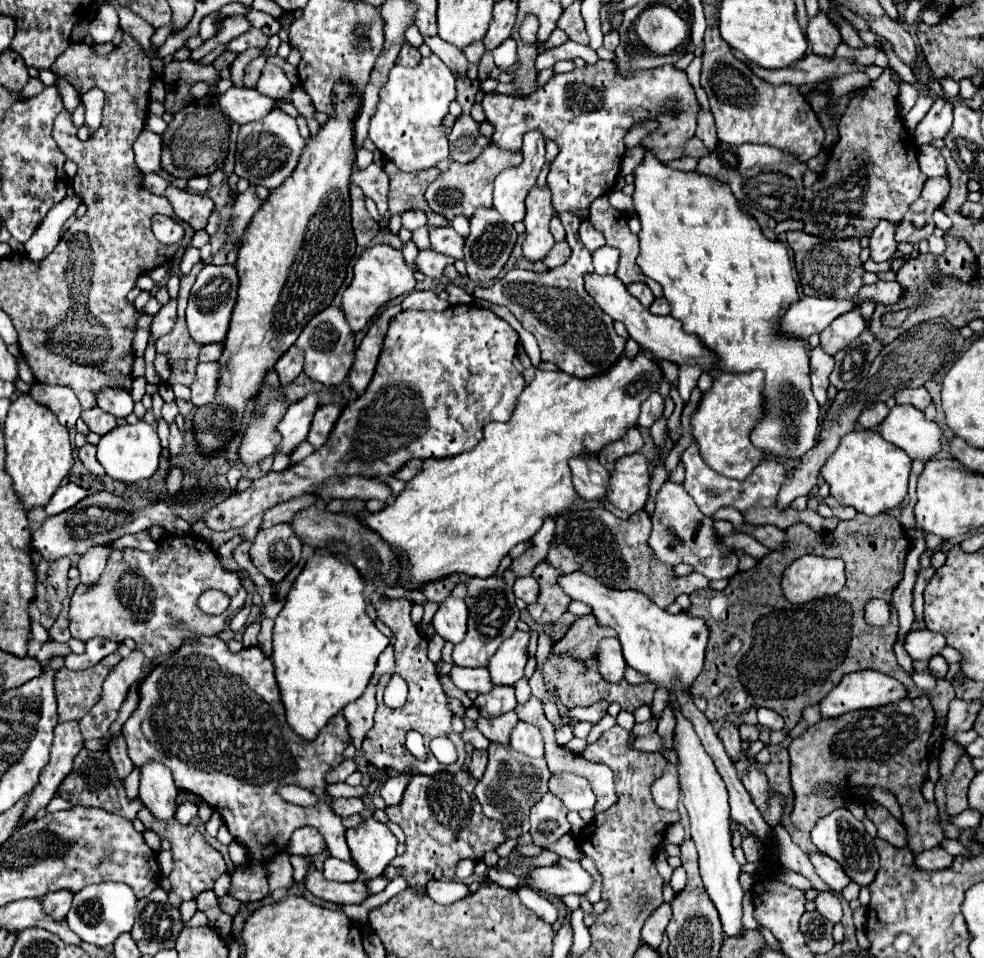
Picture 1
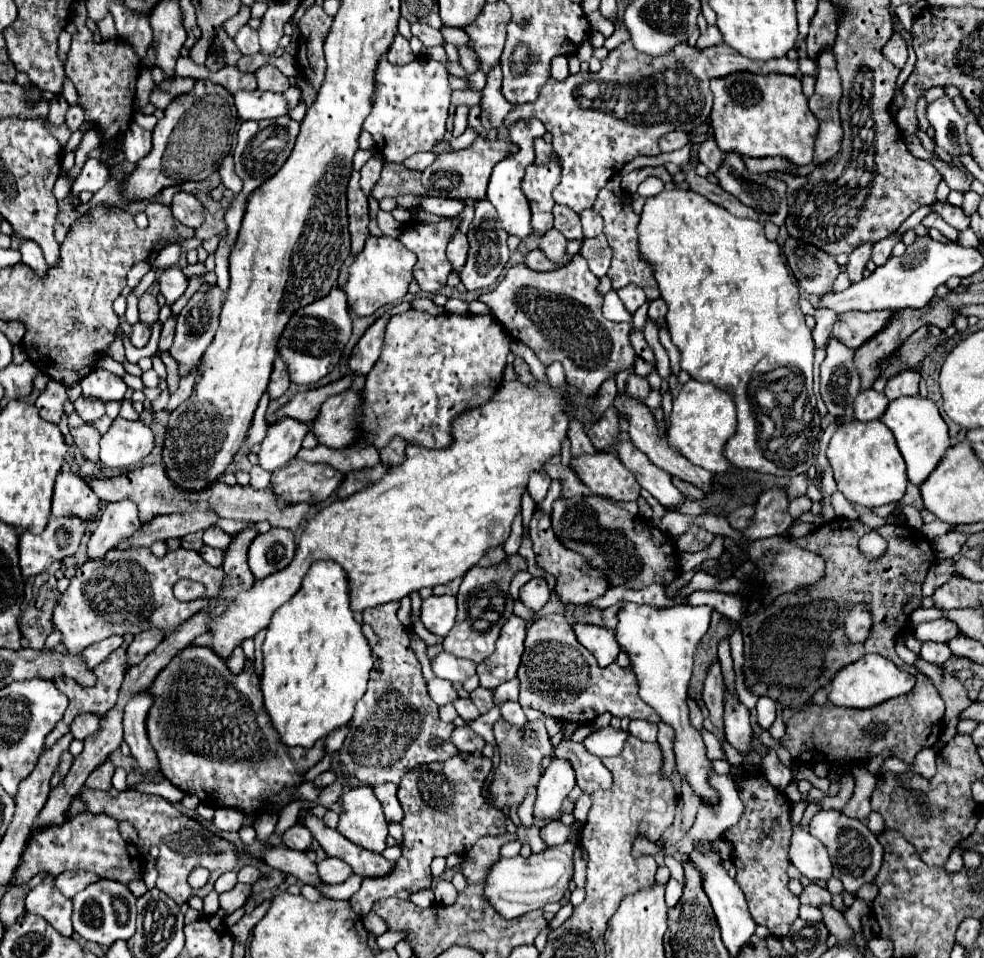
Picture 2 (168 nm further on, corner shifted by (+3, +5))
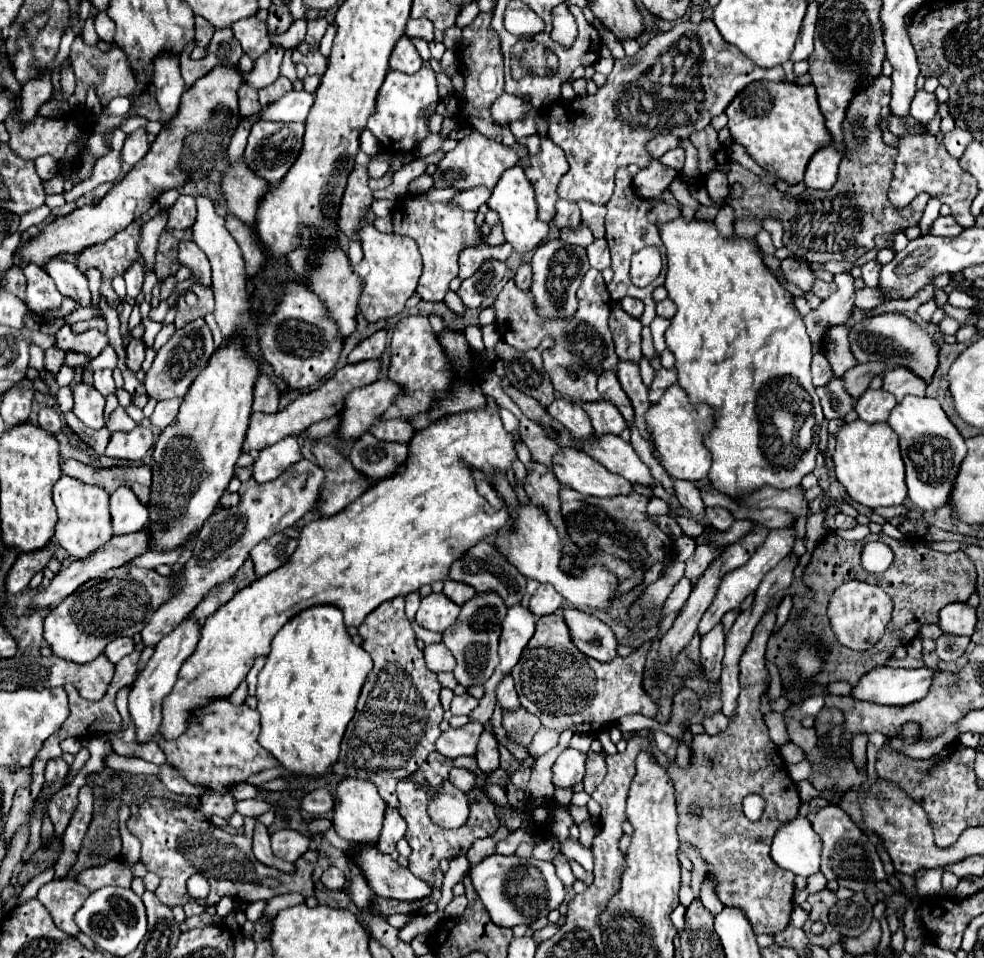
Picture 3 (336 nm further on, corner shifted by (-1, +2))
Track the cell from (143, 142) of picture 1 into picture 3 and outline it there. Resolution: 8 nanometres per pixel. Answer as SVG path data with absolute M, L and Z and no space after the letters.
M140 128L140 130L126 136L126 142L124 142L124 148L122 148L122 158L128 166L134 166L146 156L148 148L150 148L148 134L146 134L144 128Z

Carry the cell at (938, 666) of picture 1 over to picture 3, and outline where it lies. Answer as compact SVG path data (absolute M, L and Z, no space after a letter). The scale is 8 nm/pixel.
M940 636L936 640L936 654L944 662L954 662L964 654L968 642L968 636Z

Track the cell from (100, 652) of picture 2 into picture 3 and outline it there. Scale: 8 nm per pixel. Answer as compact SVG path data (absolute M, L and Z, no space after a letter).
M116 638L114 642L110 642L106 648L104 648L104 656L116 664L120 658L124 658L126 654L130 654L134 650L134 642L132 638Z

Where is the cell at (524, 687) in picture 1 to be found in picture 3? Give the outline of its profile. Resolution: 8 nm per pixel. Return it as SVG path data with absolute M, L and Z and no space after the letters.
M464 694L464 696L454 696L452 700L452 714L470 714L474 708L478 706L478 700L472 698L470 694Z

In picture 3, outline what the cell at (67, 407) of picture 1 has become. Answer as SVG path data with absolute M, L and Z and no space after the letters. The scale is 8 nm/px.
M42 408L40 410L40 418L38 418L40 426L52 434L56 434L62 426L62 420L60 420L60 414L54 410L54 408Z

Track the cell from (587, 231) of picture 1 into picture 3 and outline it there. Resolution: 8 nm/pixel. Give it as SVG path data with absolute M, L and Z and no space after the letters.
M580 202L580 212L582 212L582 222L592 230L594 238L604 238L604 206L594 206L592 202Z

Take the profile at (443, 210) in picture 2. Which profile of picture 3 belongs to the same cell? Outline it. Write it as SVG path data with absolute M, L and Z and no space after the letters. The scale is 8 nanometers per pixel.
M478 186L478 188L470 188L470 190L464 190L464 192L458 192L448 204L452 208L478 210L482 204L486 204L488 198L490 198L490 190L486 190L484 186Z

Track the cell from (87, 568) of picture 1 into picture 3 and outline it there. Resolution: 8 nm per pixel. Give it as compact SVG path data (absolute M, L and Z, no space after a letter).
M122 486L110 496L110 516L114 534L132 534L146 526L148 510L138 502L130 488Z

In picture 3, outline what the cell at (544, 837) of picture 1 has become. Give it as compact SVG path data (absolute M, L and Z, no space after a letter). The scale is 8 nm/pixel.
M566 748L552 766L554 788L570 788L574 784L580 784L584 778L584 760L586 754Z

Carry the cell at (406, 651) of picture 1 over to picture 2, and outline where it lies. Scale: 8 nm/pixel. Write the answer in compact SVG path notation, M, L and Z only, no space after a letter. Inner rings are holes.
M384 603L362 613L364 623L370 623L378 635L378 643L372 647L374 667L370 673L368 691L356 703L350 733L338 751L340 763L348 775L370 787L382 783L398 785L402 775L410 769L430 761L444 761L458 753L452 743L448 743L454 725L444 723L438 717L438 709L432 703L422 679L422 667L410 647L410 635L396 615L398 607L400 603ZM428 705L432 705L436 711L432 711ZM436 739L444 743L432 747L432 741Z

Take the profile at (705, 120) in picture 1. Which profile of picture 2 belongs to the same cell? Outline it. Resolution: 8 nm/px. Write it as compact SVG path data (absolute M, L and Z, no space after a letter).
M710 137L706 143L700 145L698 159L700 159L700 163L704 163L704 165L708 167L710 173L716 173L716 171L718 171L718 167L722 165L722 159L724 159L724 157L722 157L722 151L718 149L714 137Z

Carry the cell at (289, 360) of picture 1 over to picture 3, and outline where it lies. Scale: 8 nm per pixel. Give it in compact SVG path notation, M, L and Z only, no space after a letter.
M260 374L254 386L254 410L258 412L278 412L280 404L280 390L268 374Z

